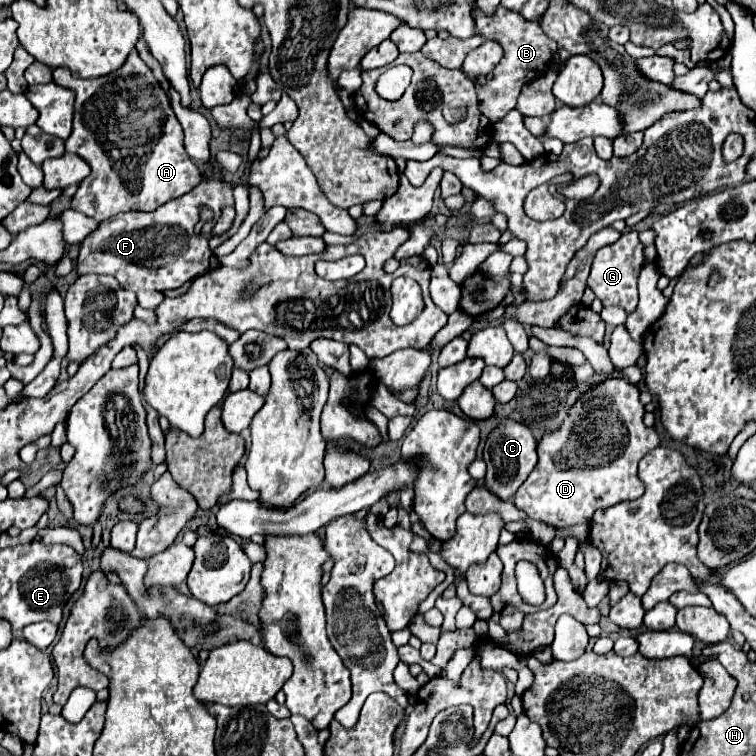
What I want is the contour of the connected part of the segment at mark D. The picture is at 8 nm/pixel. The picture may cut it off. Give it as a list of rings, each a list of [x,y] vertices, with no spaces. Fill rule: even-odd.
[[[607,375],[571,405],[565,421],[555,431],[543,435],[537,445],[539,463],[519,487],[515,505],[529,519],[565,529],[589,523],[597,509],[639,499],[645,493],[645,485],[637,475],[637,463],[659,447],[659,435],[643,423],[643,415],[639,387],[621,375]]]

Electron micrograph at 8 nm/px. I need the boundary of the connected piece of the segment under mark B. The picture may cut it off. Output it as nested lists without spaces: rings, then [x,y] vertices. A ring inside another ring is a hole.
[[[473,5],[473,15],[475,15],[477,31],[485,39],[497,41],[505,51],[503,59],[493,69],[493,77],[477,93],[477,101],[479,101],[481,113],[491,123],[495,123],[501,117],[505,117],[511,109],[515,109],[515,103],[517,103],[521,87],[525,83],[529,83],[531,79],[535,79],[537,75],[541,75],[541,71],[547,71],[549,61],[557,55],[557,43],[543,33],[539,23],[529,23],[521,15],[517,15],[515,11],[509,11],[509,9],[501,7],[501,5],[495,9],[493,15],[485,15],[485,13],[481,13],[477,9],[477,5]]]

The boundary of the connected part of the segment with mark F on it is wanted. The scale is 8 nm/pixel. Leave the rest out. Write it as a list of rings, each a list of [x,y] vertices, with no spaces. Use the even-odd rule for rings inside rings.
[[[209,179],[199,183],[193,191],[161,205],[153,213],[125,213],[117,219],[103,221],[97,231],[93,231],[79,249],[77,271],[79,275],[97,273],[113,275],[127,291],[141,289],[179,289],[195,275],[209,267],[211,249],[207,235],[221,215],[223,205],[233,205],[233,187],[221,179]],[[205,205],[213,211],[213,221],[203,225],[201,235],[193,235],[193,227],[199,221],[199,207]]]

